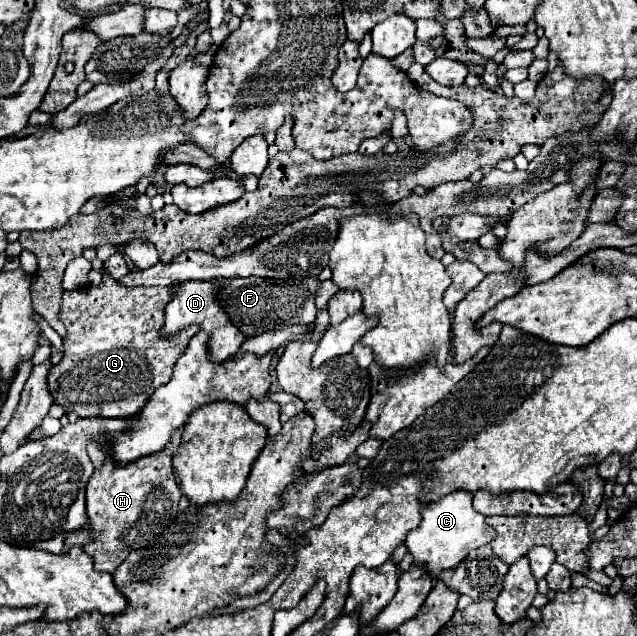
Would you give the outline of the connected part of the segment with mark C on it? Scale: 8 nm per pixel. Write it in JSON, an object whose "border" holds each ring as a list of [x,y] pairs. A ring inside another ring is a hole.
{"border":[[[455,490],[435,502],[425,502],[421,506],[421,516],[421,524],[407,534],[405,544],[415,560],[423,562],[435,578],[439,572],[455,568],[469,554],[469,550],[485,546],[495,538],[495,530],[487,526],[485,516],[473,508],[473,494],[467,490]]]}

